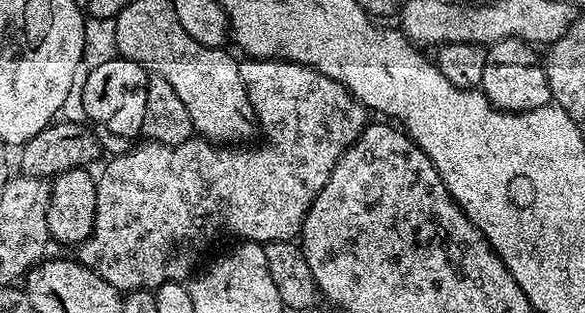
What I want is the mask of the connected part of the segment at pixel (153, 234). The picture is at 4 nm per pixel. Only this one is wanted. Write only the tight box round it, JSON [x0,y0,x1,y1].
[77,57,369,293]

